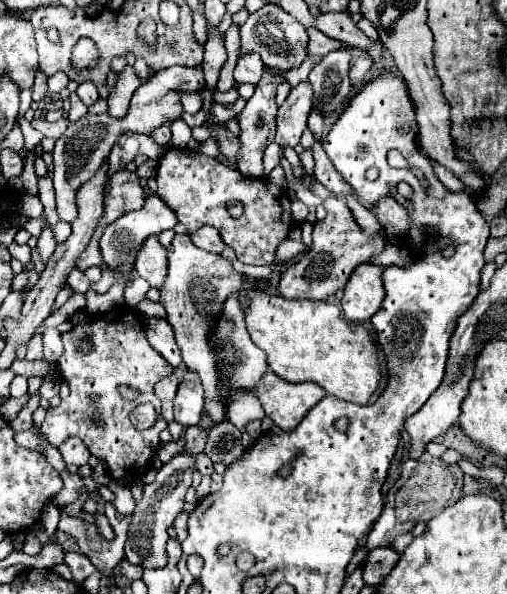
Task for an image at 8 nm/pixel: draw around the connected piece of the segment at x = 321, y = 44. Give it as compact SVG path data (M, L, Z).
M307 29L307 31L309 31L309 55L327 55L341 47L339 41L319 33L317 29Z

